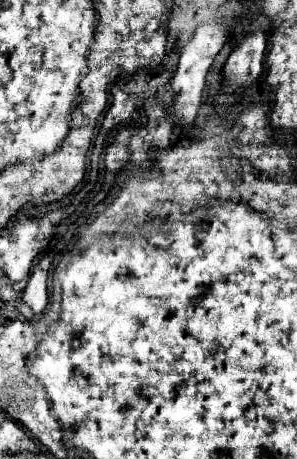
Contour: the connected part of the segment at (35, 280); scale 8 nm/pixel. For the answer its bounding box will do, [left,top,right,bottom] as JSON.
[22,256,52,314]

